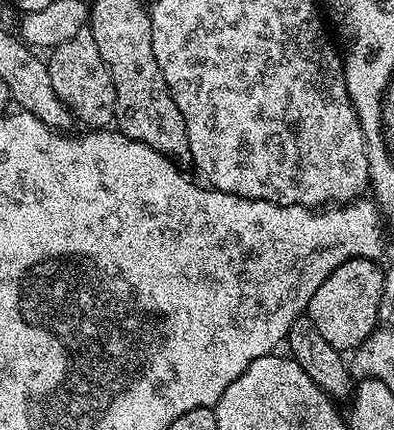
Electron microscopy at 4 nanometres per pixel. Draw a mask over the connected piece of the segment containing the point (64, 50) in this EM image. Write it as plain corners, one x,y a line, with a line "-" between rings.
83,29
73,36
73,40
65,40
65,44
54,47
50,51
51,58
46,59
49,68
49,80
53,80
53,92
57,92
68,110
72,119
84,122
87,128
107,128
115,122
115,89
113,88
113,76
111,69
101,60
101,52
97,48
97,43
93,41
90,29

